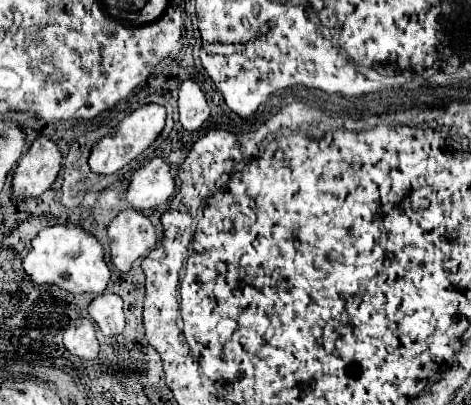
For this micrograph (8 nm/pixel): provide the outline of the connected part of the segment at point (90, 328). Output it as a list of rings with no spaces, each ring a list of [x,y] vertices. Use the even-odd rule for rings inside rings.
[[[75,319],[65,329],[63,345],[71,355],[77,355],[81,359],[93,361],[99,353],[99,343],[95,337],[95,325],[91,319]]]

